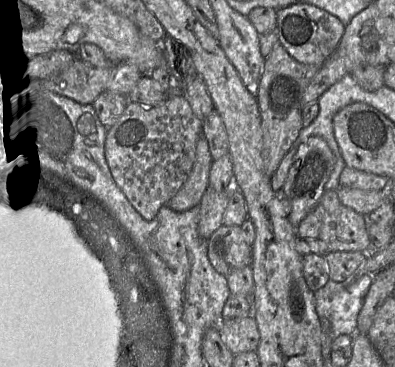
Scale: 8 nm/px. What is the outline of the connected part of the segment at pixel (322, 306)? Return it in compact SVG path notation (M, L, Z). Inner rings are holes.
M364 275L357 281L353 282L352 284L344 282L335 282L329 279L328 282L322 288L314 292L315 308L317 315L321 321L321 327L322 327L322 319L326 319L330 323L331 332L334 338L340 335L355 334L357 332L358 314L364 305L364 300L370 289L372 281L373 275Z

